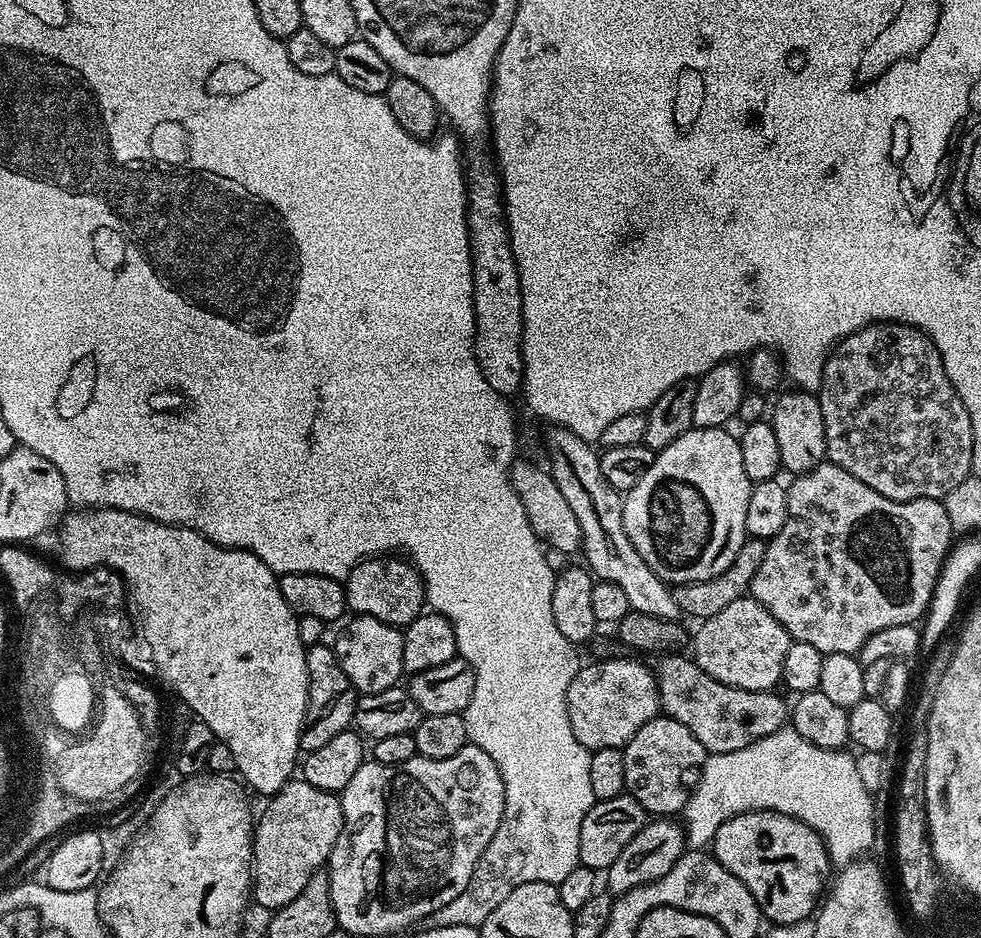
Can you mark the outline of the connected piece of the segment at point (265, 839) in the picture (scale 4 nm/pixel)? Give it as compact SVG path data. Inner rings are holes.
M293 778L281 786L267 801L262 818L254 824L251 899L255 903L257 900L267 910L294 902L294 898L302 894L302 886L306 886L312 875L327 865L328 856L334 850L334 842L338 842L338 834L342 834L343 825L342 802L337 793L318 790L318 786L310 786L310 782L302 778Z

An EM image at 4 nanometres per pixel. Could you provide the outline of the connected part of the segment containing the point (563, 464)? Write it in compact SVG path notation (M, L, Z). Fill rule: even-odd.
M559 426L546 428L544 432L544 448L548 451L548 463L546 464L558 489L561 490L563 497L574 510L575 517L578 518L578 525L581 527L583 536L582 556L588 559L586 564L593 577L596 580L614 582L614 586L619 586L625 592L627 600L630 601L633 612L654 614L654 618L679 621L682 613L673 589L665 584L662 578L658 578L658 574L654 574L650 570L650 566L646 566L646 562L642 562L642 554L638 554L638 550L634 550L634 542L630 542L630 538L626 534L622 522L624 502L621 493L617 492L614 486L610 486L610 482L606 482L606 478L602 478L597 449L592 449L595 447L589 441L578 438L570 430Z

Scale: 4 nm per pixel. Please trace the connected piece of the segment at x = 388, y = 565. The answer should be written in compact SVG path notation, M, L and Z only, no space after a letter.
M378 555L360 561L360 565L346 577L344 593L348 599L348 607L353 613L373 616L382 622L397 626L407 626L426 608L424 580L404 558L385 558Z

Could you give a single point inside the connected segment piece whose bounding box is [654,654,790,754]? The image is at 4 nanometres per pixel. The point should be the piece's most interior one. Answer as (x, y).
(723, 718)

